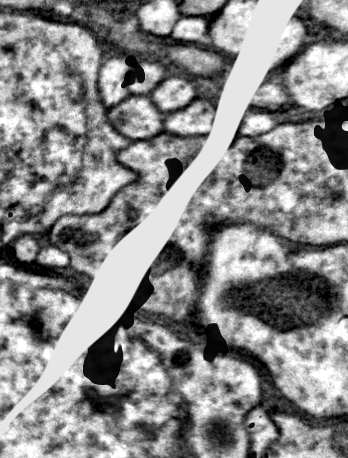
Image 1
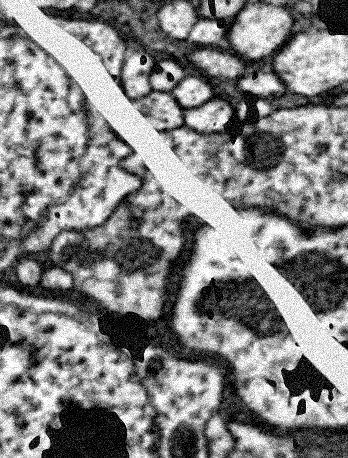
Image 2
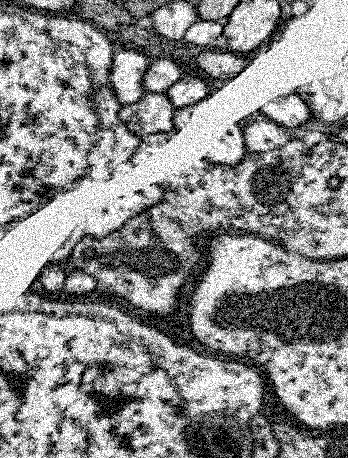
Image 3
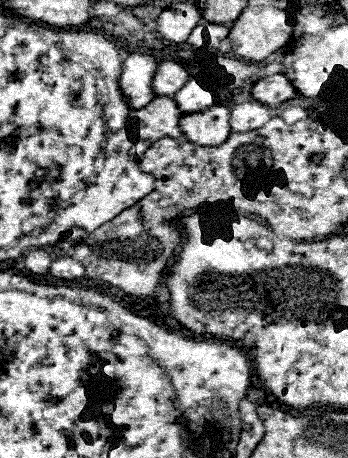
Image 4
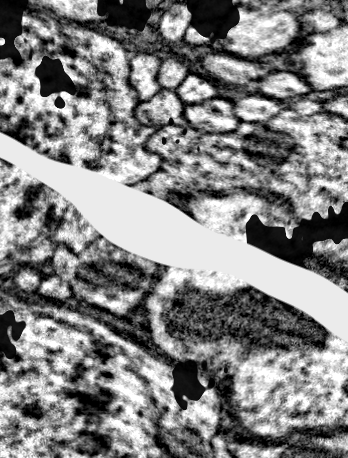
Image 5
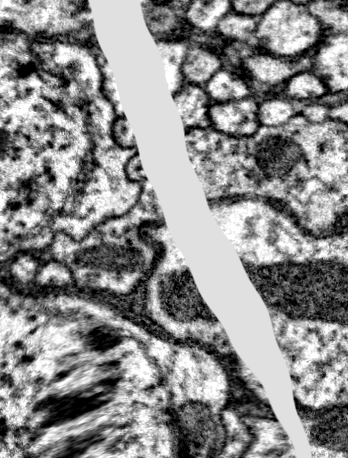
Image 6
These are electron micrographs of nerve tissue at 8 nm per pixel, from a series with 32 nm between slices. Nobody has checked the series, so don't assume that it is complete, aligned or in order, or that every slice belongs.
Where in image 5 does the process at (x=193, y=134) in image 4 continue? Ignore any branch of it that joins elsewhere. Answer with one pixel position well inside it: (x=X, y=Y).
(x=216, y=117)

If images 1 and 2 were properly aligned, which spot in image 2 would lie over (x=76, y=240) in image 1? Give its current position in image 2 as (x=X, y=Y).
(x=78, y=259)

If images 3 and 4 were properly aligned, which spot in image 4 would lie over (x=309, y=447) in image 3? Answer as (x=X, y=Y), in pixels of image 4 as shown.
(x=292, y=426)

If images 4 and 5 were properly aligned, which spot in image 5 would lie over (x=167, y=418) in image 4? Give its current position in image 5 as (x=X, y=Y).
(x=151, y=438)

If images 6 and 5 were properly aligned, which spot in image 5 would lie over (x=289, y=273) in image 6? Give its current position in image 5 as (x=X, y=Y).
(x=251, y=299)

